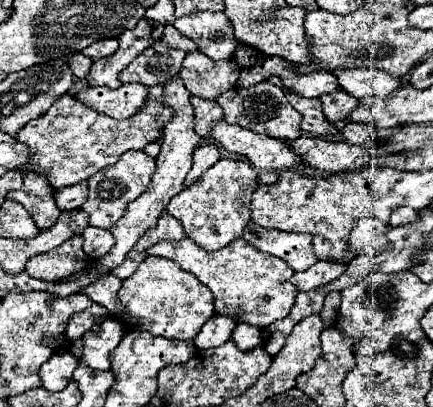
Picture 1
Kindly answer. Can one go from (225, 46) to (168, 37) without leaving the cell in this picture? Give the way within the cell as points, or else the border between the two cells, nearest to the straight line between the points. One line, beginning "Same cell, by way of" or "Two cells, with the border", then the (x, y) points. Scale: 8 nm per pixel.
Two cells, with the border (173, 25), (173, 27), (175, 27), (175, 29), (177, 29), (177, 31), (182, 36), (188, 37), (190, 40), (193, 40), (196, 43), (198, 50)

